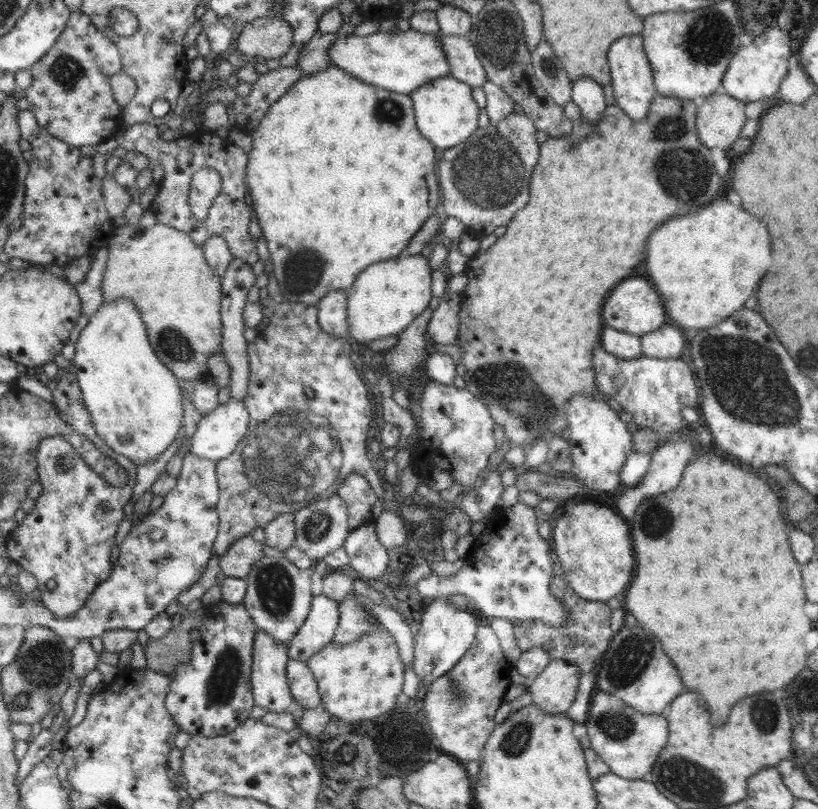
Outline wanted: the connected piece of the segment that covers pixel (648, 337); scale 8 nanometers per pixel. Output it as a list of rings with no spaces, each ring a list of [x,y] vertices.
[[[662,326],[640,337],[642,354],[650,358],[680,359],[686,341],[685,336],[684,330],[680,330],[679,327]]]

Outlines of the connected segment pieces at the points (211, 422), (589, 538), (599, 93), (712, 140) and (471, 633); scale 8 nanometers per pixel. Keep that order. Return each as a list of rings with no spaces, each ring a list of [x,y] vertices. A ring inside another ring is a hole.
[[[230,397],[228,402],[219,404],[212,412],[202,416],[185,450],[214,462],[228,458],[246,436],[248,422],[250,422],[250,415],[243,399]]]
[[[589,502],[576,504],[572,512],[560,515],[550,543],[559,558],[559,570],[575,594],[601,602],[624,596],[634,578],[634,550],[628,526],[630,523],[619,513]]]
[[[582,77],[573,82],[571,98],[580,108],[581,115],[589,122],[598,122],[607,108],[602,85],[590,77]]]
[[[722,91],[706,97],[695,122],[700,141],[709,149],[732,146],[741,137],[748,105]]]
[[[436,599],[427,606],[421,626],[414,637],[414,661],[412,670],[425,685],[450,672],[472,647],[478,621],[464,610],[454,609],[446,599]]]

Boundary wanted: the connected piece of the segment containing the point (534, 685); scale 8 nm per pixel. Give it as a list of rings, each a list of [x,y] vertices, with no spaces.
[[[551,660],[528,685],[532,703],[544,713],[564,714],[574,702],[580,675],[578,666],[562,660]]]

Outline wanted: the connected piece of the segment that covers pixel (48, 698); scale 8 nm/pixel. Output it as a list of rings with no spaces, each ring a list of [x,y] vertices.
[[[27,627],[24,642],[15,662],[1,668],[2,700],[8,707],[11,722],[40,723],[54,704],[60,702],[74,680],[70,649],[48,628]]]

